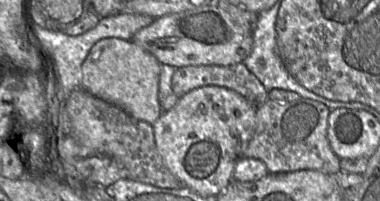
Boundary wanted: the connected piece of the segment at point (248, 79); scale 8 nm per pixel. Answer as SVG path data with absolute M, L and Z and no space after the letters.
M243 62L230 66L185 66L177 68L172 76L172 91L179 98L192 89L208 85L234 90L256 108L268 100L268 91Z

